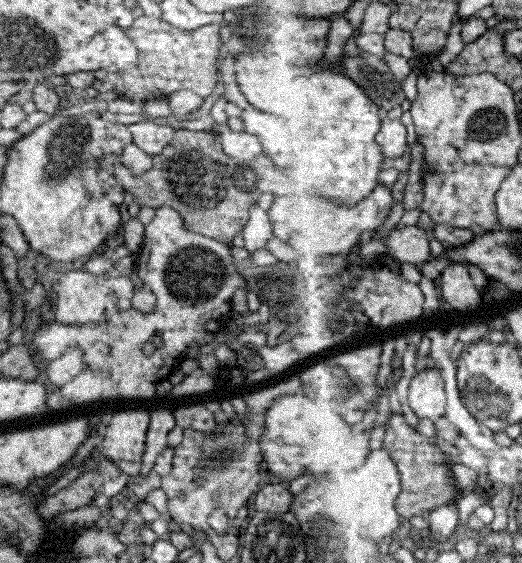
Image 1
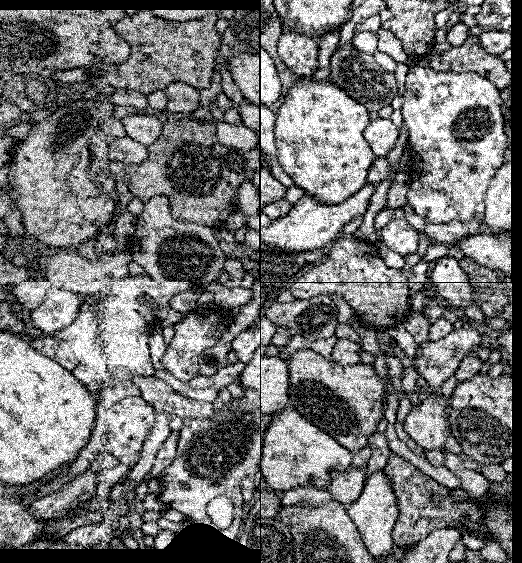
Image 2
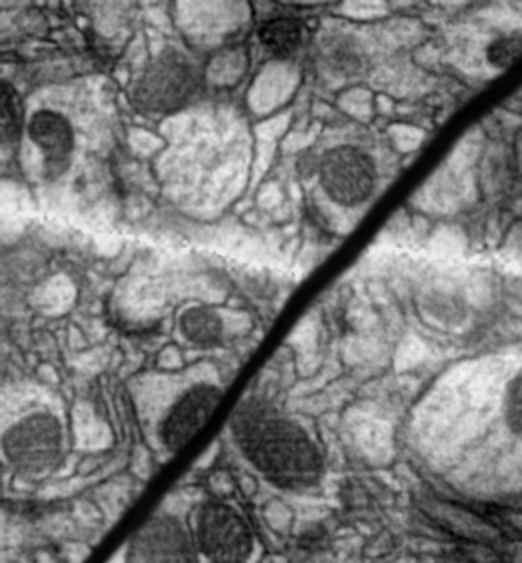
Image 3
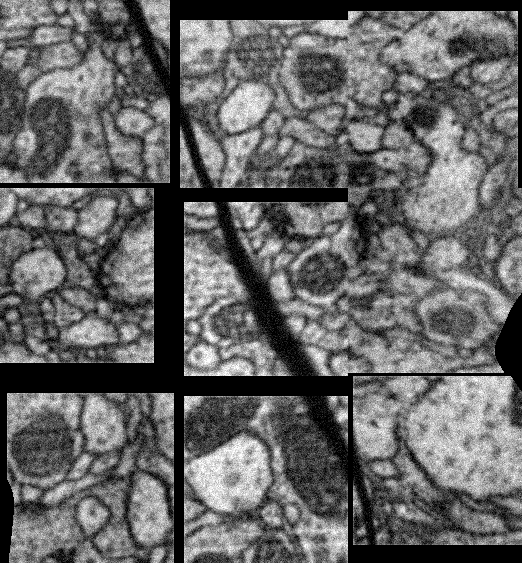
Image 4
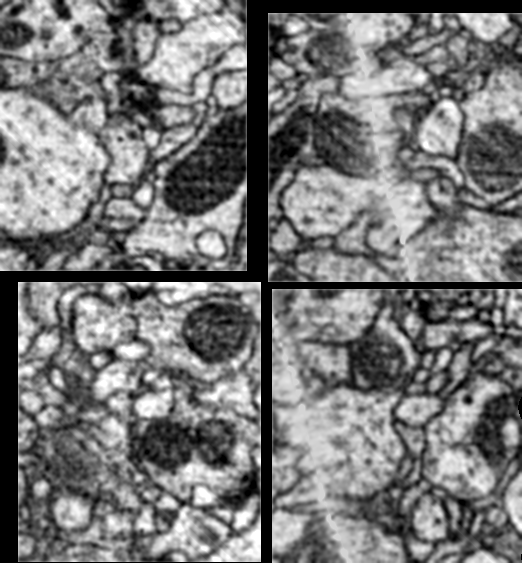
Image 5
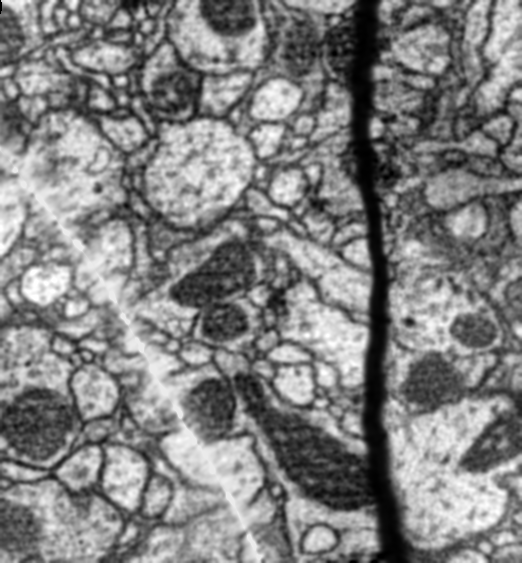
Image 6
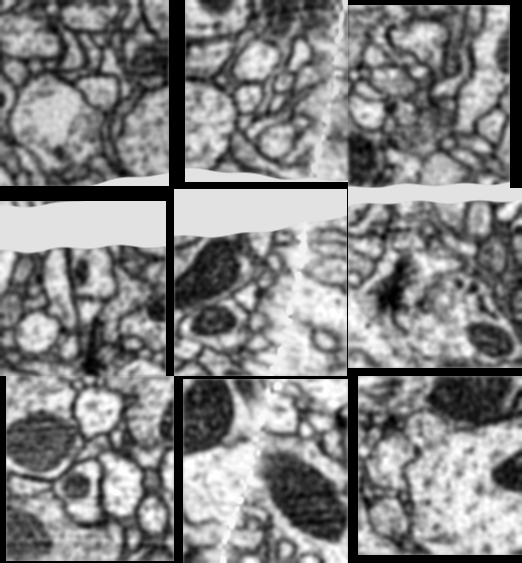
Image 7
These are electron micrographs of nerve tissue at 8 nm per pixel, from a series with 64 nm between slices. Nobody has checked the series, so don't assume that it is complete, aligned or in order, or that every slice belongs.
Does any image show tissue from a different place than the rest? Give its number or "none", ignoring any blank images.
none

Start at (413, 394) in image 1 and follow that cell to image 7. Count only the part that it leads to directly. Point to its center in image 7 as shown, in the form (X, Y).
(97, 410)

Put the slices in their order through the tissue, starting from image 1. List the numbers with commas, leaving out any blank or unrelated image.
1, 2, 3, 4, 5, 6, 7

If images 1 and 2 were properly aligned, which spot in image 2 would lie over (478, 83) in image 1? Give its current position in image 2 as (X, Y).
(466, 81)

